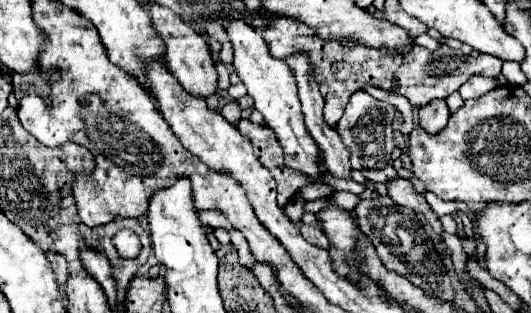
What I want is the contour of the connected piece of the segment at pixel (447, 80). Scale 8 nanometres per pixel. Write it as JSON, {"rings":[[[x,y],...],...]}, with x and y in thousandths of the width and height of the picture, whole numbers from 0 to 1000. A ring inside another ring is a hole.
{"rings":[[[783,144],[776,163],[761,169],[757,182],[761,201],[750,220],[750,297],[768,310],[780,342],[802,335],[814,316],[840,316],[847,297],[863,291],[863,278],[889,240],[938,246],[945,214],[945,195],[938,195],[930,176],[900,176],[893,188],[885,176],[874,176],[866,157],[851,157],[844,144],[829,144],[817,169]]]}

